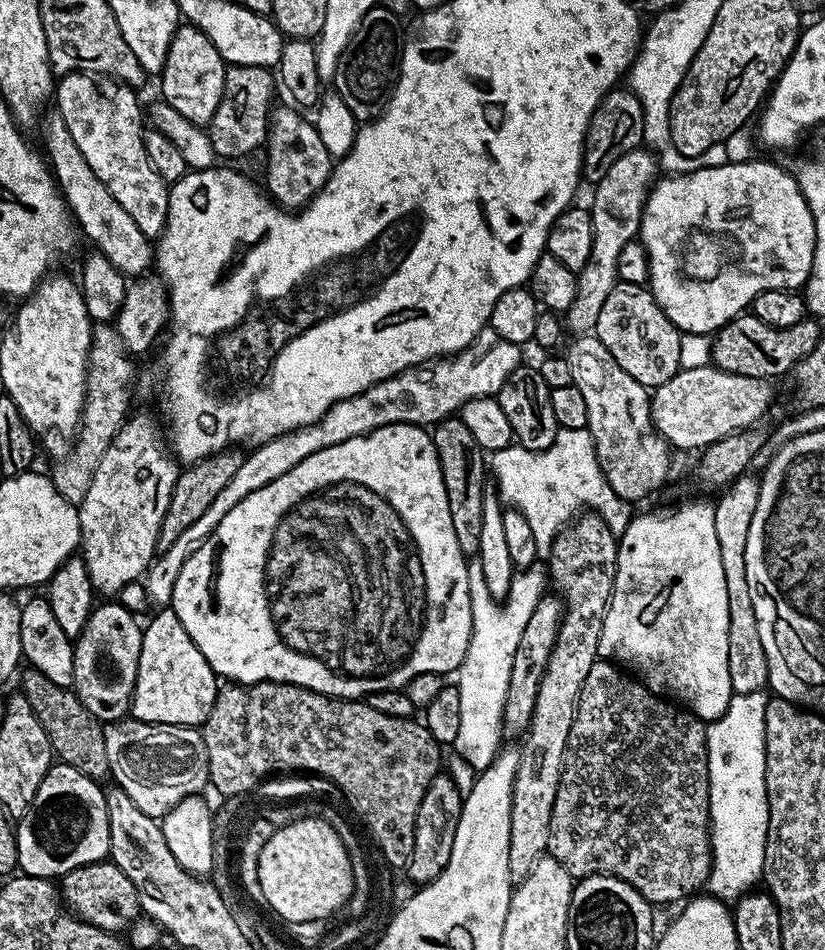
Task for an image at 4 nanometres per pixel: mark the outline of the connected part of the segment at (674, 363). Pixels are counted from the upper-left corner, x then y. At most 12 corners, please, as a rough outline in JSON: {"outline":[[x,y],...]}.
{"outline":[[617,282],[594,334],[647,390],[681,369],[651,287]]}

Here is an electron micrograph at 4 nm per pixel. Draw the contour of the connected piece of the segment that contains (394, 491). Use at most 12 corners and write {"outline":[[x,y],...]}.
{"outline":[[431,435],[242,498],[170,607],[217,677],[342,700],[466,658]]}

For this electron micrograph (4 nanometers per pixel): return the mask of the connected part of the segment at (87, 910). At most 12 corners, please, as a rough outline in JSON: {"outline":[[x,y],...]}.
{"outline":[[108,860],[62,878],[72,915],[113,934],[142,916],[140,891]]}

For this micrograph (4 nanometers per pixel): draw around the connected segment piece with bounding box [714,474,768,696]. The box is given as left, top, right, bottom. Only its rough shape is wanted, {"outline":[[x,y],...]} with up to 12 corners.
{"outline":[[743,474],[715,501],[730,614],[733,693],[768,688],[746,578],[746,534],[759,479]]}

